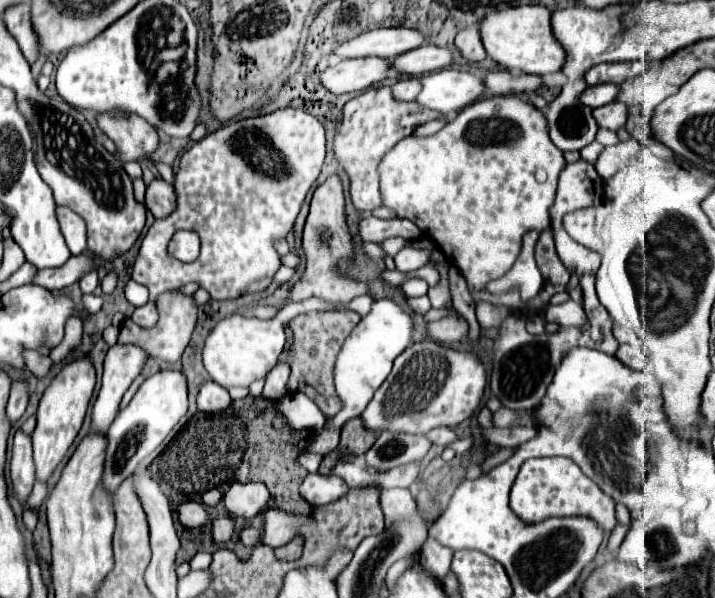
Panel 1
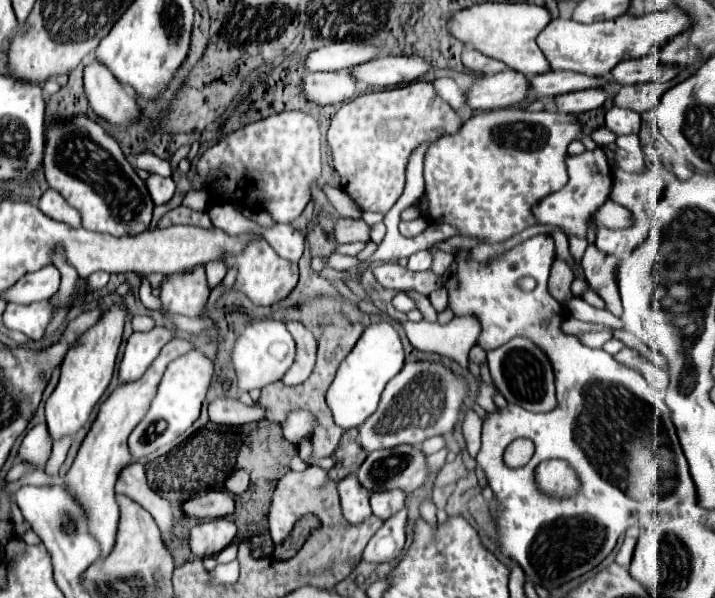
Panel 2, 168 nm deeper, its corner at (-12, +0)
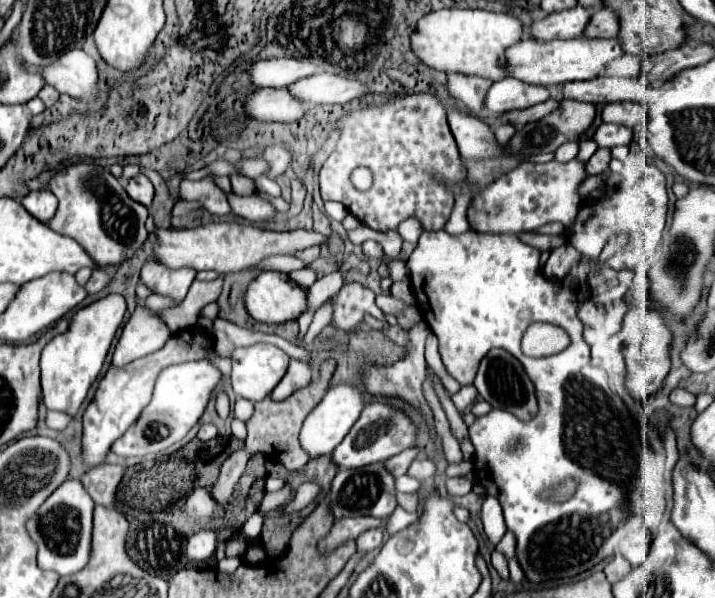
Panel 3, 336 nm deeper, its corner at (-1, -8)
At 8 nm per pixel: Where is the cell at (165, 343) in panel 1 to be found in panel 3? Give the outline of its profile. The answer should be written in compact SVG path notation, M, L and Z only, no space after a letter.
M147 259L141 269L141 281L155 293L169 295L173 299L185 299L191 283L195 279L195 271L189 267L169 269L159 259Z

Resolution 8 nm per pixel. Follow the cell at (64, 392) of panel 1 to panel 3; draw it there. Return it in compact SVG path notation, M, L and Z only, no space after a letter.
M107 295L83 309L79 309L71 323L69 329L55 339L43 349L41 353L41 387L43 387L43 403L47 409L53 411L65 411L69 415L75 415L81 403L87 397L87 391L91 383L97 379L105 355L111 347L111 341L123 321L123 315L127 311L127 303L121 295Z

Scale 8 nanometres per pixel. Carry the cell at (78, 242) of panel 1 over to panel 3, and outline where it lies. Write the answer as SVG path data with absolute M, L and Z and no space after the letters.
M29 191L29 193L23 197L21 205L23 205L35 219L39 219L41 223L49 221L49 219L55 215L55 211L57 211L57 199L55 199L55 195L53 195L51 191Z

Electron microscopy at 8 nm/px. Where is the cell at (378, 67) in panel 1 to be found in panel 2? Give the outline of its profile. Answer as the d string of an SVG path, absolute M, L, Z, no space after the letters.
M350 69L344 71L326 71L326 73L308 73L302 83L306 99L318 105L332 105L348 101L356 95L356 77Z

